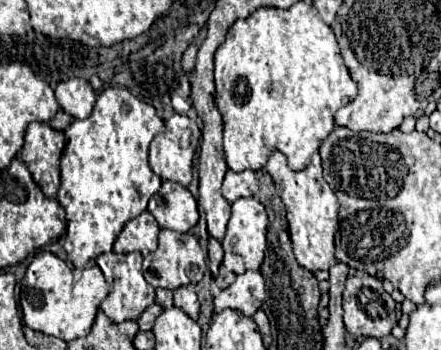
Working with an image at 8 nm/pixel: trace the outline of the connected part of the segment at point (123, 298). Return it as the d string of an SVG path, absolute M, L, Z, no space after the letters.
M139 253L99 255L96 258L96 264L101 268L107 283L109 283L109 287L111 287L111 293L105 297L105 301L101 303L100 309L113 323L123 323L123 321L129 321L129 319L137 321L139 315L147 307L151 307L155 303L155 289L143 277L141 255Z

